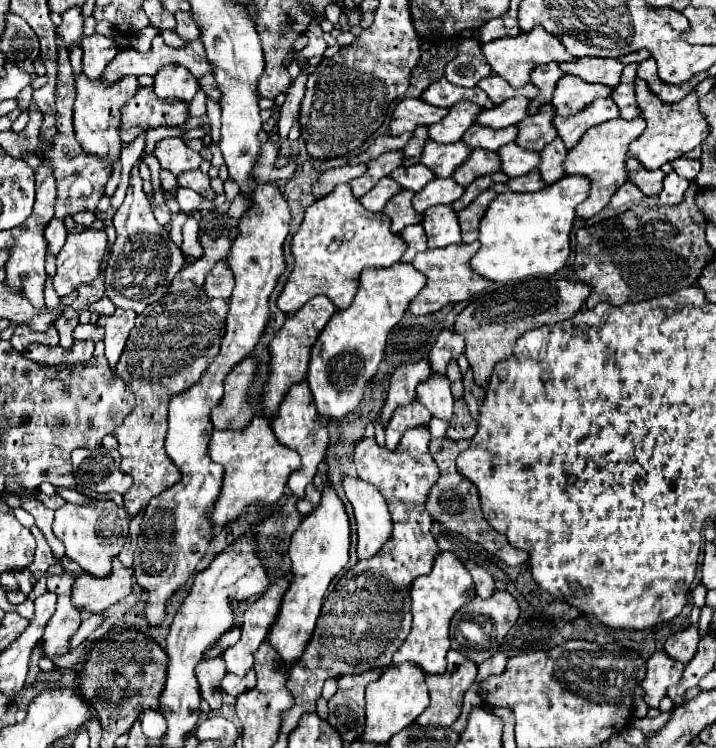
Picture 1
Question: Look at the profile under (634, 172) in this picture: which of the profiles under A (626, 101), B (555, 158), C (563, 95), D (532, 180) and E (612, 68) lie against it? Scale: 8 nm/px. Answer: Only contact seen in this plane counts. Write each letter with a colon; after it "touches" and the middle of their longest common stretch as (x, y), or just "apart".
A: apart
B: apart
C: apart
D: apart
E: apart

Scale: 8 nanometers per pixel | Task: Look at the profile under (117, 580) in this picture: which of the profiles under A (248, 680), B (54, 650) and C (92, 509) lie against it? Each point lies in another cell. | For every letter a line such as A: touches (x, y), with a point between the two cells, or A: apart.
A: apart
B: touches (71, 594)
C: touches (103, 575)

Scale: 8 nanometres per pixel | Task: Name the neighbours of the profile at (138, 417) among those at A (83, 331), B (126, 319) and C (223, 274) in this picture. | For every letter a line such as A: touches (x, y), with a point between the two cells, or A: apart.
A: apart
B: touches (126, 342)
C: touches (213, 297)

